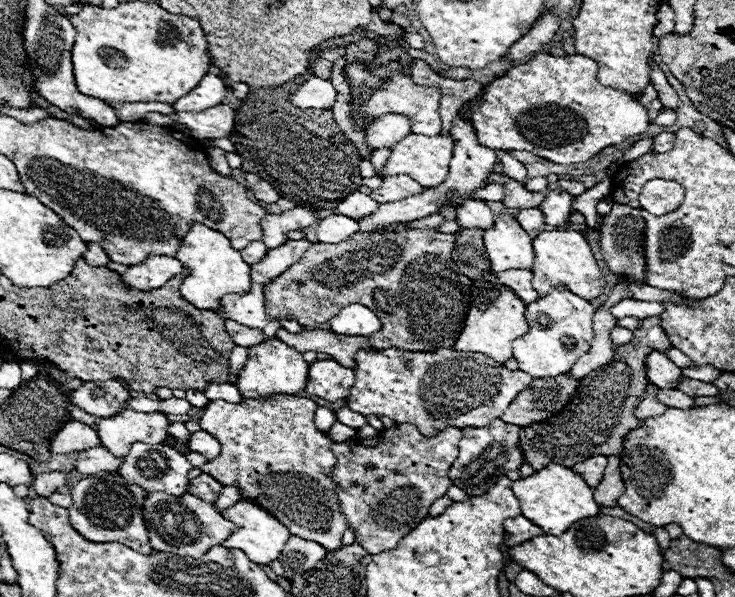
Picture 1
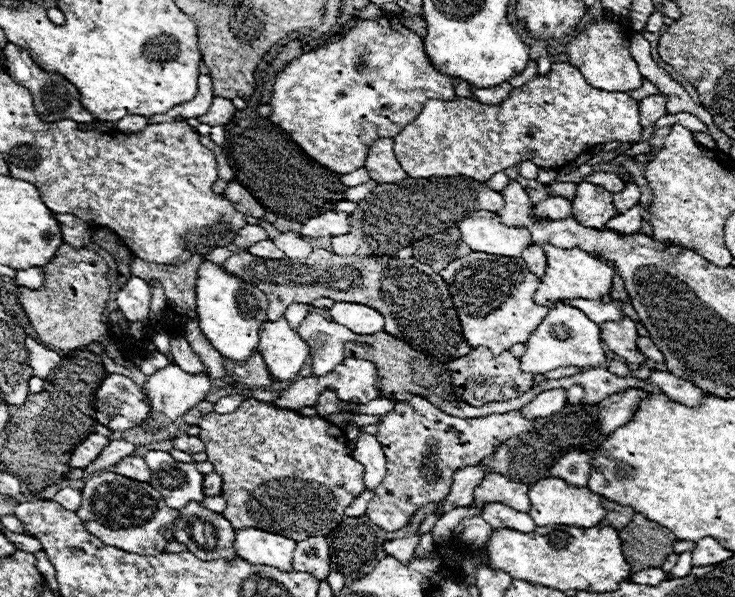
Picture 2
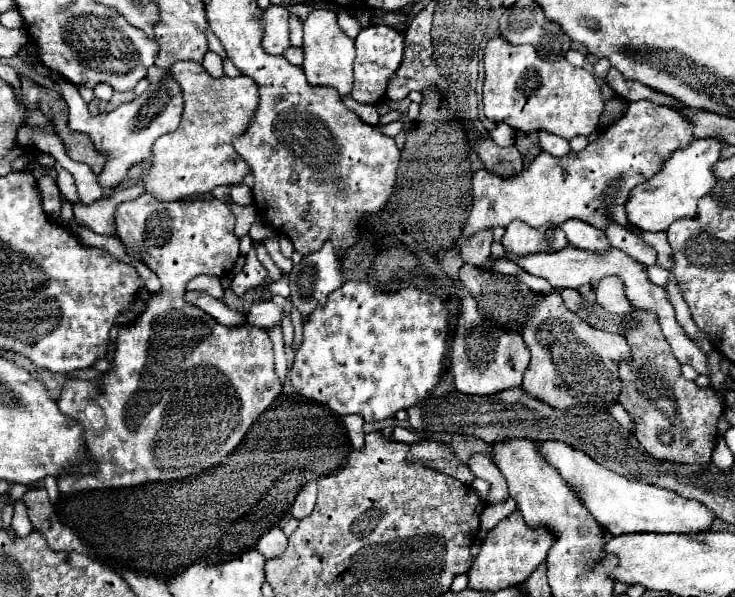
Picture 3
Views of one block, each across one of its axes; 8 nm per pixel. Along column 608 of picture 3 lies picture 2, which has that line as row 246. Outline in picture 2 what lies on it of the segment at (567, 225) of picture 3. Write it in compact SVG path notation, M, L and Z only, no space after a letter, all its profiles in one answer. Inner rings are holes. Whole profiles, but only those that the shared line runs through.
M246 224L244 228L240 228L240 232L236 232L234 244L248 248L248 244L256 244L256 240L268 240L268 232L258 224Z

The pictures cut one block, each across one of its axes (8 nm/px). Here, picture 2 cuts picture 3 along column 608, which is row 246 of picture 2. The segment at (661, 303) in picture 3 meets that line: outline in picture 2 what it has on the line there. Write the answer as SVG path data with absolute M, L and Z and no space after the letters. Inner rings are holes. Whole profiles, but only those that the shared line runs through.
M262 240L256 242L254 246L248 248L248 252L252 252L252 256L260 256L260 258L270 258L270 260L282 260L286 258L286 254L282 250L278 250L272 240Z

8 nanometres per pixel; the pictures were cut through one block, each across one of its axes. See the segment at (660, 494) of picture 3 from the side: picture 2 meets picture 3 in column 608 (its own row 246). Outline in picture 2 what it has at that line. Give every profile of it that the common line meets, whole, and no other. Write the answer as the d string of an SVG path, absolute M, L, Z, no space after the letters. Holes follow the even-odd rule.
M474 212L470 218L458 222L462 240L474 250L494 256L520 258L526 248L532 246L530 232L526 228L504 226L494 212Z

